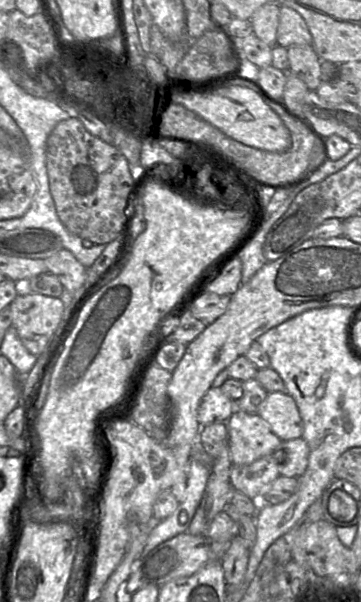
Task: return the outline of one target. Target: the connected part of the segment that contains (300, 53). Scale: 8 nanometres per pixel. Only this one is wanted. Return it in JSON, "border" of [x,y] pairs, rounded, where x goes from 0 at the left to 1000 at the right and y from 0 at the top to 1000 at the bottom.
{"border":[[[809,75],[795,80],[801,118],[834,131],[853,150],[875,151],[889,140],[886,96],[867,75]]]}

